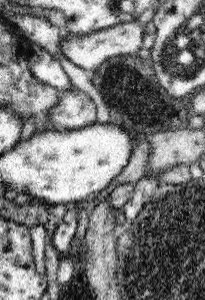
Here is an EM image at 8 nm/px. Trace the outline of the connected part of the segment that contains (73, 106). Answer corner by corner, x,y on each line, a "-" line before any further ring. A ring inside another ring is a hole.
76,87
59,93
58,101
48,114
48,121
53,128
69,131
95,124
96,108
91,97

